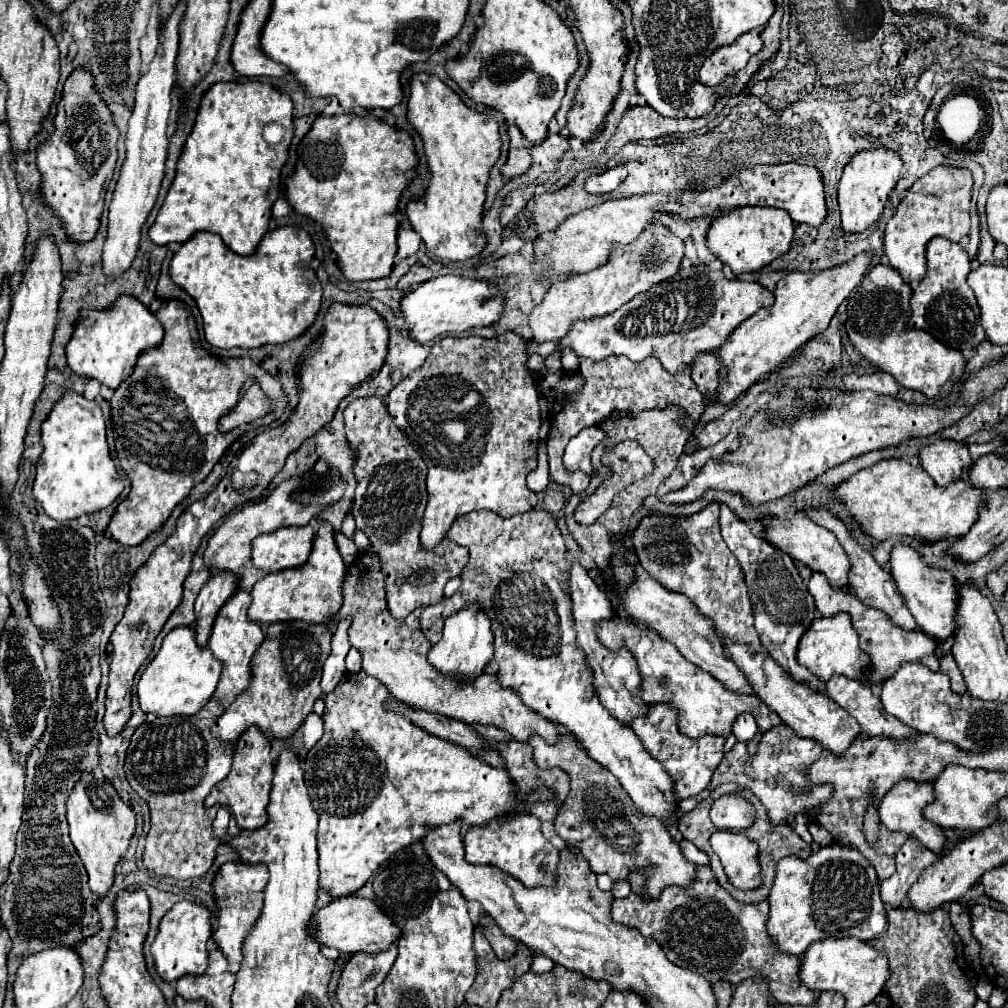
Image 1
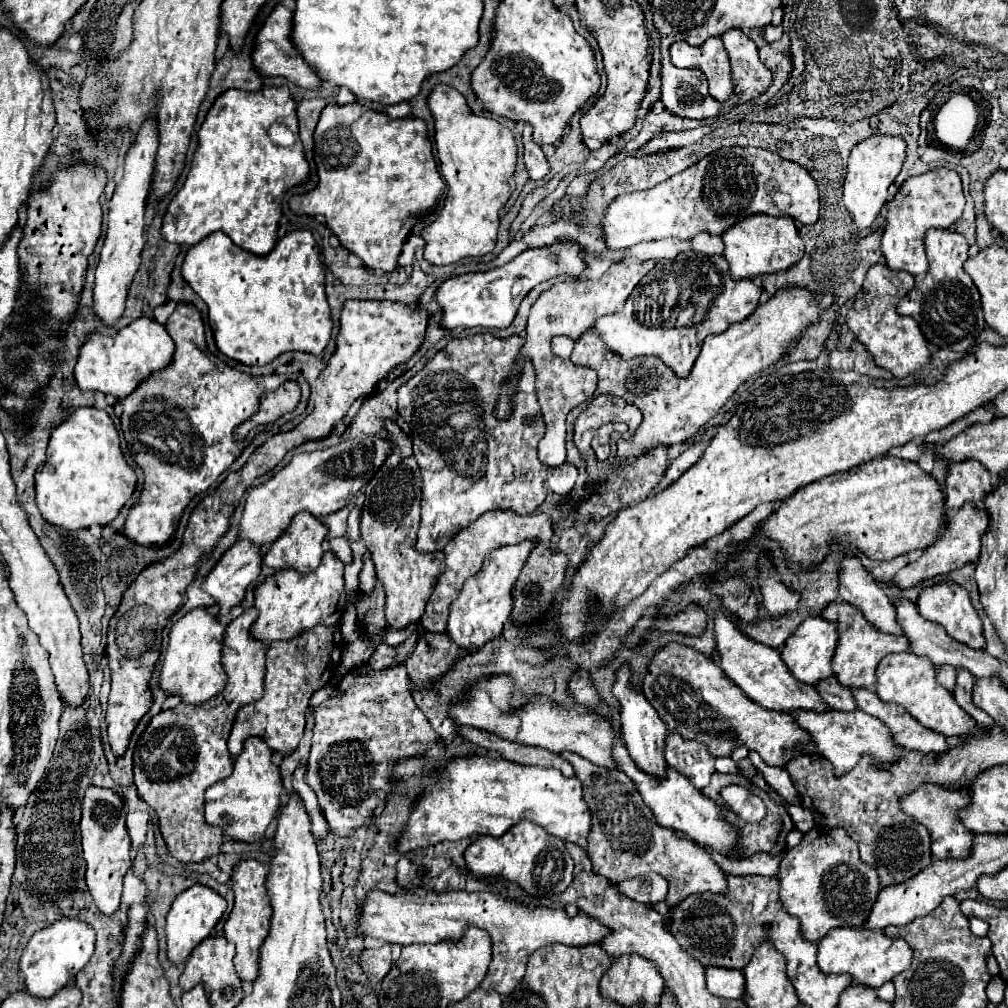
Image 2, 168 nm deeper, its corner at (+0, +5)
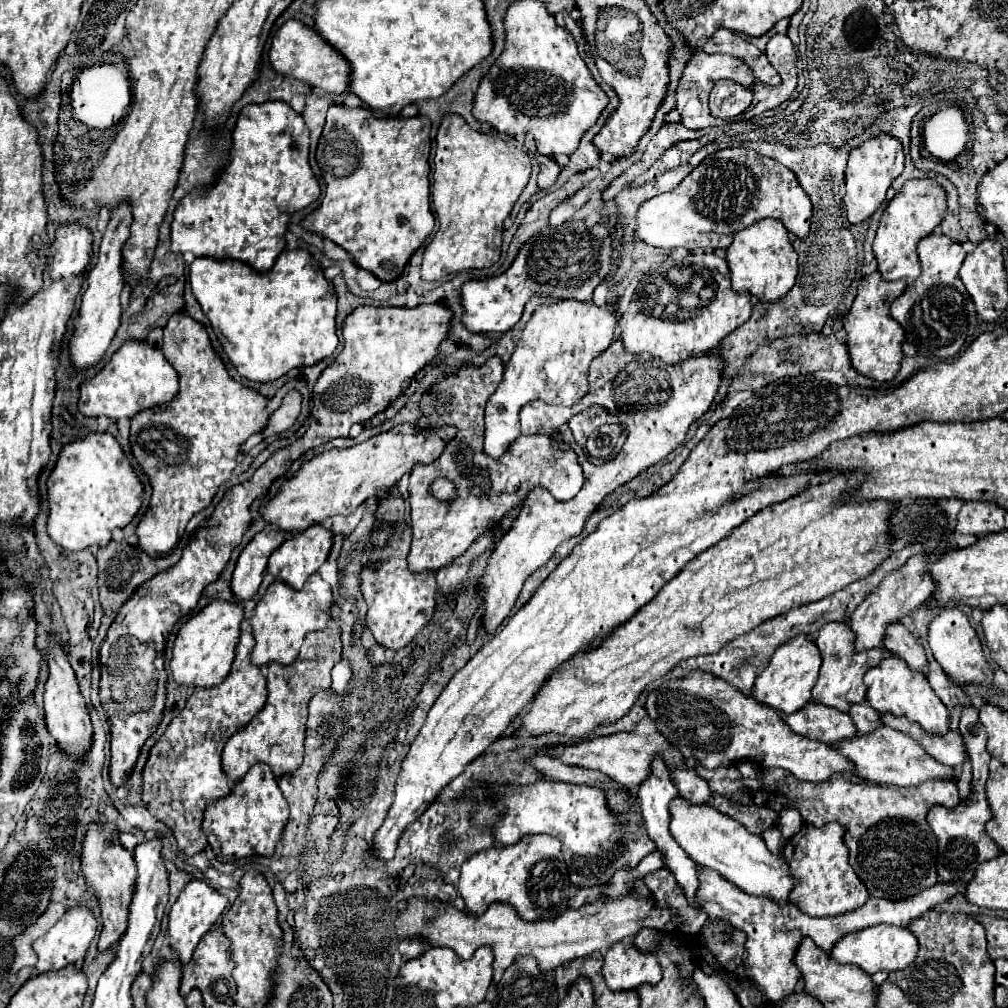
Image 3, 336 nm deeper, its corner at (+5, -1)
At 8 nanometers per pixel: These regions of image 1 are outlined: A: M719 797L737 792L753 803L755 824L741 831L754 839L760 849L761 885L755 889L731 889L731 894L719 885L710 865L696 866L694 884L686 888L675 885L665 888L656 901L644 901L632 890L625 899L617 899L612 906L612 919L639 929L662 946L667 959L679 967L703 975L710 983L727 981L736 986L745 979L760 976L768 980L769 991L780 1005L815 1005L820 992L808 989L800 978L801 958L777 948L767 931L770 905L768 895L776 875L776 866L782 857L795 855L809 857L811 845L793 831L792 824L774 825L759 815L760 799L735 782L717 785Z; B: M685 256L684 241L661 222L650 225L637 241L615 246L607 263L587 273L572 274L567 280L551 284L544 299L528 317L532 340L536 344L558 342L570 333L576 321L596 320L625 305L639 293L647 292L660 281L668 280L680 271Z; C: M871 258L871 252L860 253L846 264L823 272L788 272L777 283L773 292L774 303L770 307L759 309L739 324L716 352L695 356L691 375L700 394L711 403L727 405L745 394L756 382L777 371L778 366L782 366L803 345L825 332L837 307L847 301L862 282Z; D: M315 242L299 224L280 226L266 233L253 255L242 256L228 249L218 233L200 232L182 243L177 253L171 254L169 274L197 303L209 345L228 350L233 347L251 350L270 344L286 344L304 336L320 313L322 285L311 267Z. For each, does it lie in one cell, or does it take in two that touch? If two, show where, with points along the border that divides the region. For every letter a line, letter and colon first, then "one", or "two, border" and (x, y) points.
A: two, border (729, 894), (743, 902), (767, 900)
B: one
C: two, border (716, 352), (715, 354), (719, 361), (718, 384), (715, 391), (716, 401)
D: one

